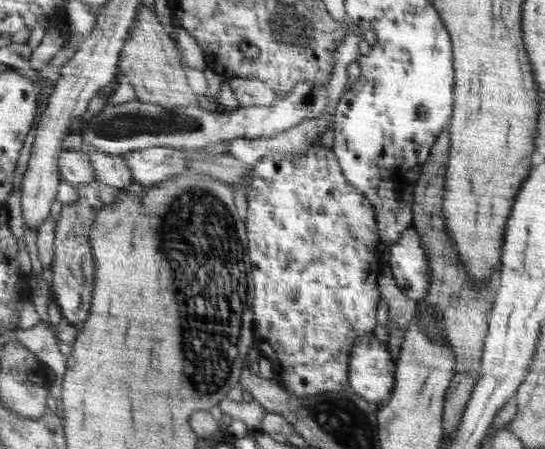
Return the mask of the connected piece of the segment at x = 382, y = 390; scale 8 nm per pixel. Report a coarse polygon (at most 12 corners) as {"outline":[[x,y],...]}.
{"outline":[[361,335],[349,388],[385,403],[396,364],[382,338]]}

